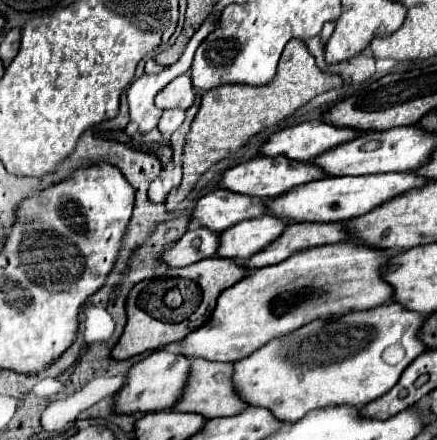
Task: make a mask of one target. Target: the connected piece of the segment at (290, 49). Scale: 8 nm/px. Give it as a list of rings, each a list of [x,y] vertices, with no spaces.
[[[294,38],[288,42],[284,48],[284,54],[278,62],[278,72],[276,78],[264,86],[246,86],[246,84],[224,84],[218,88],[212,88],[202,96],[200,110],[194,116],[192,128],[186,134],[186,144],[184,144],[184,158],[182,158],[182,168],[184,168],[184,178],[176,190],[170,192],[168,198],[168,210],[176,210],[176,206],[188,196],[188,192],[194,188],[198,178],[216,162],[224,160],[228,154],[238,152],[248,138],[254,134],[262,132],[268,126],[274,126],[282,122],[284,118],[292,116],[300,106],[304,106],[308,100],[314,96],[334,90],[342,86],[342,78],[336,74],[326,74],[322,72],[312,54],[308,52],[306,44]]]

